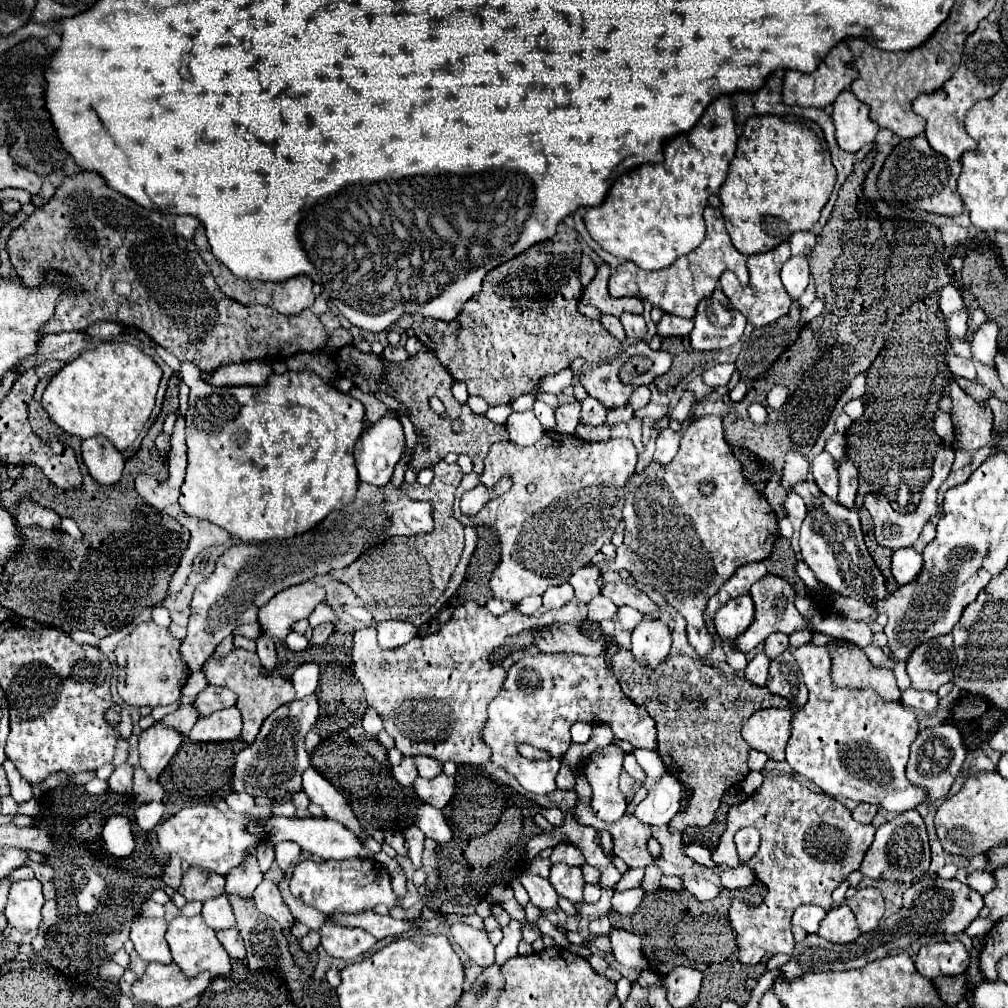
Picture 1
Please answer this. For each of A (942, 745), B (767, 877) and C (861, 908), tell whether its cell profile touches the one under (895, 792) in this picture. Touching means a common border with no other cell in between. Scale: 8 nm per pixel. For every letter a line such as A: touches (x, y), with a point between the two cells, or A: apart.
A: touches (905, 772)
B: touches (832, 796)
C: apart

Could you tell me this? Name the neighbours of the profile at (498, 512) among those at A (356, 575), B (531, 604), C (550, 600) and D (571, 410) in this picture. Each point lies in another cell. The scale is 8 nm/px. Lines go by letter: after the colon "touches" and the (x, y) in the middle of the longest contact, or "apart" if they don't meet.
A: touches (454, 501)
B: touches (528, 596)
C: touches (551, 586)
D: touches (566, 433)

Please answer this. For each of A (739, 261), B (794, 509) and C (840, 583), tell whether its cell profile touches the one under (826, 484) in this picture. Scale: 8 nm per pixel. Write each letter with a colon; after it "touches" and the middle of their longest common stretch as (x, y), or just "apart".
A: apart
B: apart
C: touches (822, 491)

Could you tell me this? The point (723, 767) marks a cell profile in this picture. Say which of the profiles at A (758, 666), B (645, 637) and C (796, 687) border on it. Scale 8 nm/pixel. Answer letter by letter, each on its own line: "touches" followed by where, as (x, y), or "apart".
A: touches (751, 682)
B: touches (643, 664)
C: touches (778, 695)

